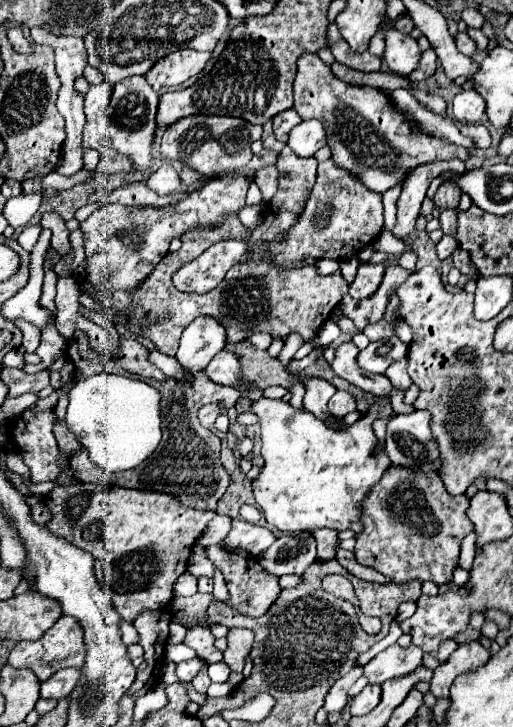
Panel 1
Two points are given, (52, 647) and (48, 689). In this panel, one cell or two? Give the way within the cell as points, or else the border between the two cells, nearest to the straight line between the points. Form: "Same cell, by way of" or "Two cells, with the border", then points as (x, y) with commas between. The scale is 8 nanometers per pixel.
Two cells, with the border (41, 683), (44, 680), (48, 680), (50, 676), (53, 676), (56, 672), (59, 672), (60, 670), (62, 670), (62, 668), (80, 668)

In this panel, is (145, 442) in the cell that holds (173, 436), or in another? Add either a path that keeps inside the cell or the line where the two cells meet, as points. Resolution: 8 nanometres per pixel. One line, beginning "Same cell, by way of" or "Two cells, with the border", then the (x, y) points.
Two cells, with the border (119, 472), (134, 469), (136, 466), (144, 463), (161, 444), (163, 436), (161, 429), (161, 399)

